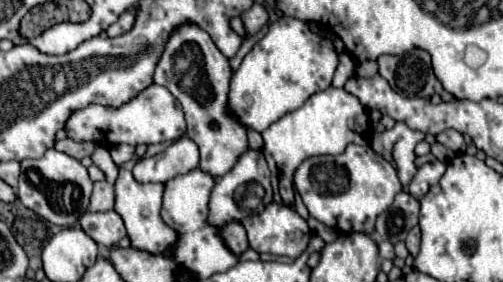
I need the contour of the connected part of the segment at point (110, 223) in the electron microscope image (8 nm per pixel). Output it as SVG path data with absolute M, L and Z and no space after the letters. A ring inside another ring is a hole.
M114 210L100 212L100 214L86 212L80 218L80 226L102 248L110 248L110 246L118 244L126 236L124 222Z

